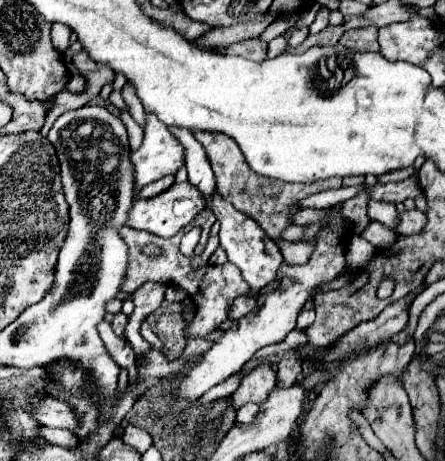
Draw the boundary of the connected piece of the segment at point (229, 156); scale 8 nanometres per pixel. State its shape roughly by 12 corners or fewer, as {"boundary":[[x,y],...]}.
{"boundary":[[194,132],[218,194],[280,242],[300,200],[340,178],[284,184],[252,172],[230,136]]}

